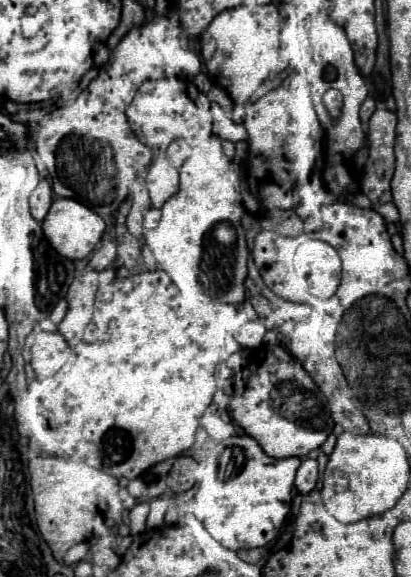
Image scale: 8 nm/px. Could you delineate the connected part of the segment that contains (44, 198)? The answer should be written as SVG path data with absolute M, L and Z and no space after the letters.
M41 180L41 182L37 184L37 188L31 192L29 204L31 204L31 216L33 216L37 222L43 222L45 216L49 214L51 204L53 204L51 186L49 186L45 180Z

